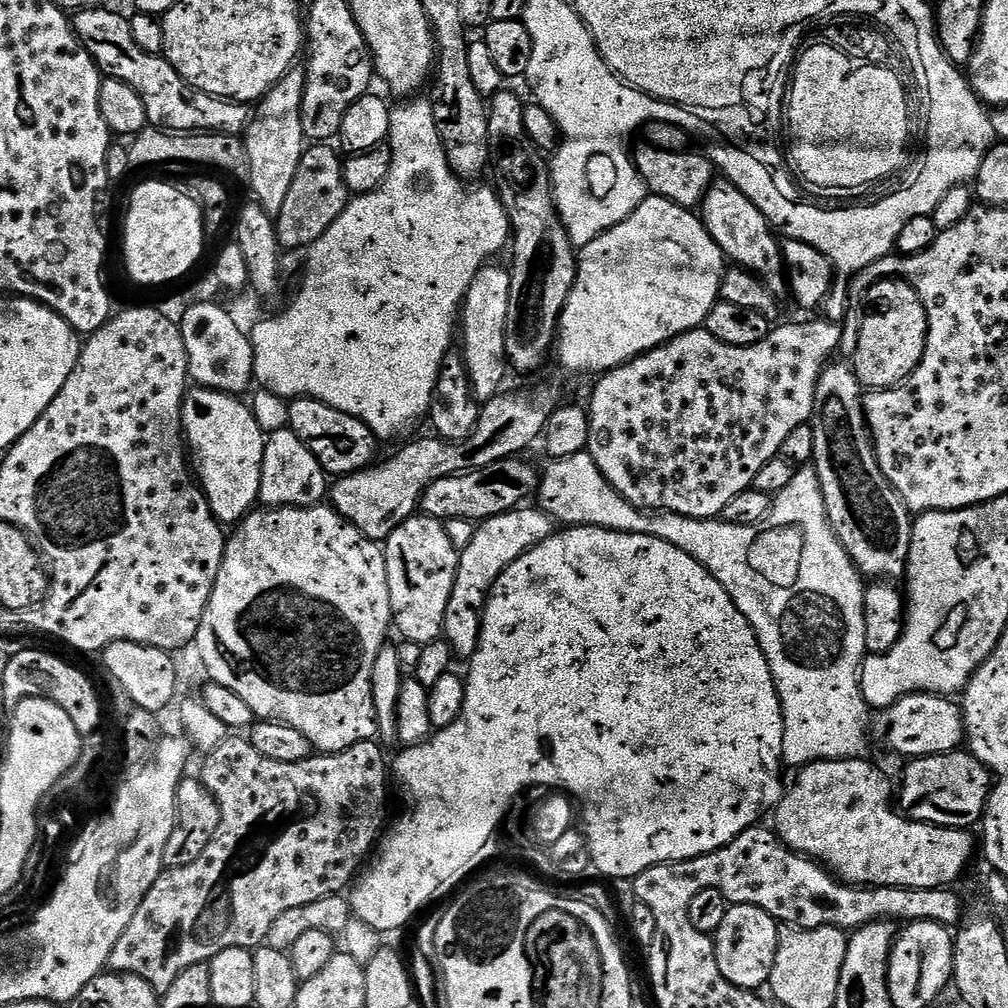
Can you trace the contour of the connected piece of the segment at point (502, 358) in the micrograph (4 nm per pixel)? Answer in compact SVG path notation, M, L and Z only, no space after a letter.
M489 262L476 271L462 309L462 357L472 384L472 395L477 401L492 400L501 395L504 379L510 373L506 354L506 314L510 314L510 282L512 273Z

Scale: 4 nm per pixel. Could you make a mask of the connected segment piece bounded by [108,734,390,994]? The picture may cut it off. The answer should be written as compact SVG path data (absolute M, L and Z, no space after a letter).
M229 735L227 740L223 740L214 751L203 757L202 779L204 785L214 794L220 807L220 821L218 830L214 830L214 838L210 838L206 850L202 850L202 854L198 854L198 858L194 858L194 862L190 862L190 866L178 866L161 872L159 878L154 882L154 886L146 894L146 898L142 900L138 914L134 914L130 926L126 926L126 934L122 934L122 938L118 938L118 946L114 946L108 959L108 968L111 971L134 974L138 978L150 982L150 986L154 986L154 990L161 994L170 990L174 978L178 978L178 974L182 974L182 970L186 970L186 966L210 961L218 954L222 954L222 950L231 948L255 950L261 947L267 941L270 926L274 926L275 920L281 914L286 914L286 910L294 910L294 906L306 906L310 902L318 902L318 898L343 893L345 891L343 888L347 889L357 879L358 873L365 867L369 857L373 855L374 849L385 831L386 821L389 819L388 776L390 780L390 764L389 761L388 764L384 761L384 752L379 748L381 745L375 739L358 742L344 752L316 754L302 762L274 762L270 758L258 754L258 750L254 750L251 739L244 737L243 740L240 736L243 735Z

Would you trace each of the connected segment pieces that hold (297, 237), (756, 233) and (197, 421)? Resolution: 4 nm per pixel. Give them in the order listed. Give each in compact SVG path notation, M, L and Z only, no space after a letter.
M324 142L305 147L304 156L298 162L298 174L294 174L294 182L290 182L290 194L286 194L286 202L282 202L280 215L274 220L281 249L307 249L319 236L326 234L349 199L342 156Z
M717 179L704 196L702 219L716 245L733 265L759 277L761 283L777 298L789 291L780 249L781 241L762 210L758 210L758 206L754 206L754 202L750 202L742 190L735 188L728 180Z
M193 387L184 397L184 439L210 510L224 526L235 526L257 507L266 433L239 395Z

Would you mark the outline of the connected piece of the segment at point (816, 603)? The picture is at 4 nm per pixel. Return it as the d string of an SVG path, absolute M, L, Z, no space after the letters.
M587 450L574 453L570 457L553 459L549 464L548 469L543 469L540 478L538 507L541 512L552 517L557 525L574 528L578 526L594 526L595 528L605 528L606 530L618 530L619 532L629 532L630 534L646 534L654 538L662 538L666 542L678 546L678 550L686 550L686 554L690 554L690 558L694 558L694 562L701 564L710 574L714 574L714 578L718 578L718 582L722 582L722 590L726 590L726 594L730 594L734 606L738 606L738 610L742 610L742 618L746 618L746 622L750 622L750 626L762 646L762 654L766 654L770 674L776 679L776 689L782 706L782 722L784 723L782 754L784 755L784 764L787 767L792 767L792 770L799 770L819 760L850 760L863 757L867 753L864 751L868 748L868 736L870 740L870 709L860 689L860 668L863 666L865 655L868 652L868 647L866 646L866 614L864 613L864 590L866 584L861 577L860 571L856 568L856 563L852 561L850 554L846 554L842 542L836 537L834 530L830 526L826 506L822 498L822 486L818 482L815 467L797 467L790 486L786 486L786 490L782 490L774 497L770 514L761 524L738 526L737 524L726 523L723 518L699 520L698 518L679 516L673 512L653 514L644 511L643 508L634 507L630 502L626 502L626 498L622 498L622 494L618 494L618 490L614 490L614 486L610 486L610 482L606 482L602 470L598 470L598 462L594 462L594 458Z

